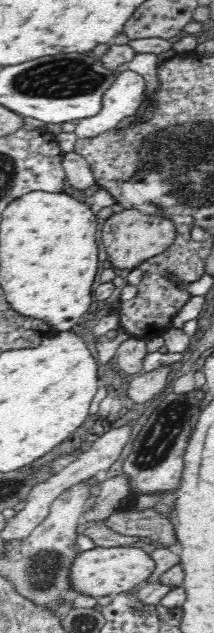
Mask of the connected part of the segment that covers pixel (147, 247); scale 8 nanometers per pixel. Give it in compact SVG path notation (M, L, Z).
M124 209L113 213L102 227L102 241L108 261L116 272L127 273L139 269L143 262L163 253L176 238L176 227L171 219L161 213L145 214L138 209Z

